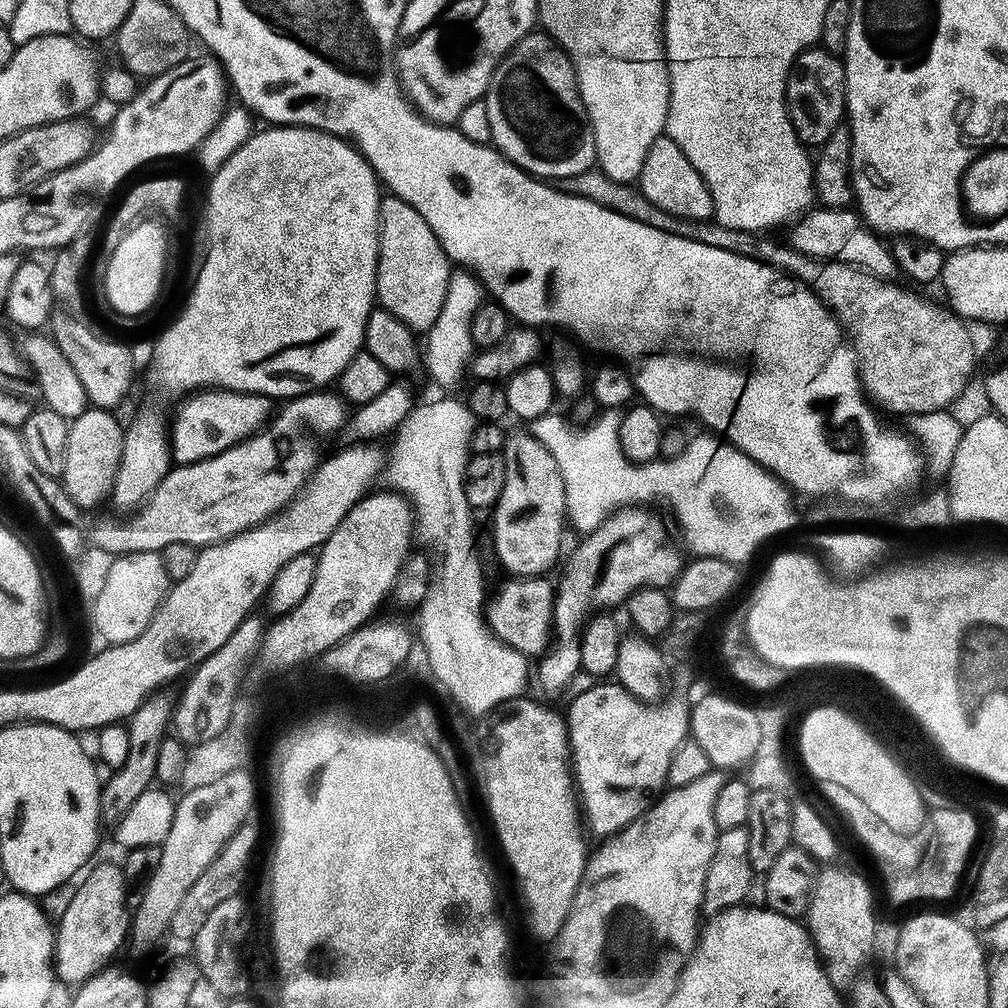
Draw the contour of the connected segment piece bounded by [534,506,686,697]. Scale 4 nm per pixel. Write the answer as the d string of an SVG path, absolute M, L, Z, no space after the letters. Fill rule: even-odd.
M629 506L621 508L608 516L593 532L587 533L584 540L572 552L568 560L568 566L558 580L556 601L552 607L552 639L543 656L539 657L534 668L534 686L541 692L539 695L556 696L576 675L581 675L582 650L580 638L588 621L601 610L612 610L615 604L623 605L630 594L634 594L639 588L663 588L667 589L678 578L680 571L686 563L685 553L681 545L672 541L664 520L648 506Z

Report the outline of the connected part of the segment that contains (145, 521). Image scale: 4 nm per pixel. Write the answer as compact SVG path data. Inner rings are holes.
M332 390L293 396L281 404L265 427L233 448L193 464L169 468L152 495L127 518L120 518L124 520L104 516L93 524L91 521L91 547L93 544L112 552L113 557L129 556L131 552L159 554L174 542L193 544L199 550L229 540L281 512L320 465L320 443L339 428L341 431L350 416L345 401Z

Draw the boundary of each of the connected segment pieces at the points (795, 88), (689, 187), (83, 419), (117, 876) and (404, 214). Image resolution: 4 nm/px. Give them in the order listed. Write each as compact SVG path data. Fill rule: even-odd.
M813 46L792 63L787 78L788 115L800 140L808 146L821 146L846 116L844 107L844 66L839 55Z
M666 134L660 135L649 146L646 158L642 162L638 187L643 196L650 198L650 202L654 206L666 210L666 214L683 220L708 222L713 219L710 190L706 186L702 174L698 174L698 170L694 170L694 166L690 166L690 158L686 158L686 154L682 154L682 150L678 150L678 142L674 142Z
M89 407L87 412L77 420L71 421L68 426L66 466L62 483L66 494L81 510L96 508L112 495L114 478L118 474L124 445L124 428L112 416L115 415L111 411Z
M119 863L100 864L81 882L76 896L69 898L55 933L54 971L63 983L84 984L115 961L112 959L130 936L128 882Z
M391 194L385 195L380 202L380 253L376 263L376 298L379 307L390 310L394 318L400 318L413 332L426 334L442 311L447 283L450 282L453 271L453 265L442 250L438 238L434 238L434 230L426 226L426 218L422 218L422 214L414 210L414 206L402 202L402 198Z

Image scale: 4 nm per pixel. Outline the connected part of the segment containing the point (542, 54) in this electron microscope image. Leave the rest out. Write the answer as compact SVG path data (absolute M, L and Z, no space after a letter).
M543 31L529 32L509 50L482 99L489 114L491 143L529 176L559 182L596 164L592 124L576 85L572 59Z

